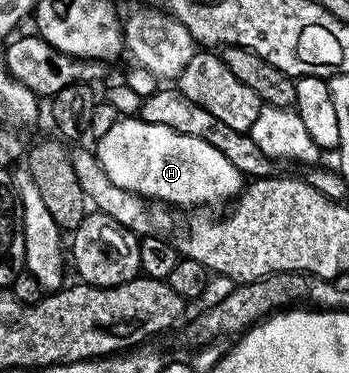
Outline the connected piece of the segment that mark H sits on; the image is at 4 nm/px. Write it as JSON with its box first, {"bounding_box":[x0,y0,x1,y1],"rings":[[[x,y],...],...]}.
{"bounding_box":[94,116,246,208],"rings":[[[124,116],[98,139],[94,146],[97,160],[106,176],[142,198],[169,202],[172,206],[208,208],[211,202],[235,199],[246,185],[240,173],[214,144],[198,136],[186,136],[162,124],[146,124],[138,116]]]}

